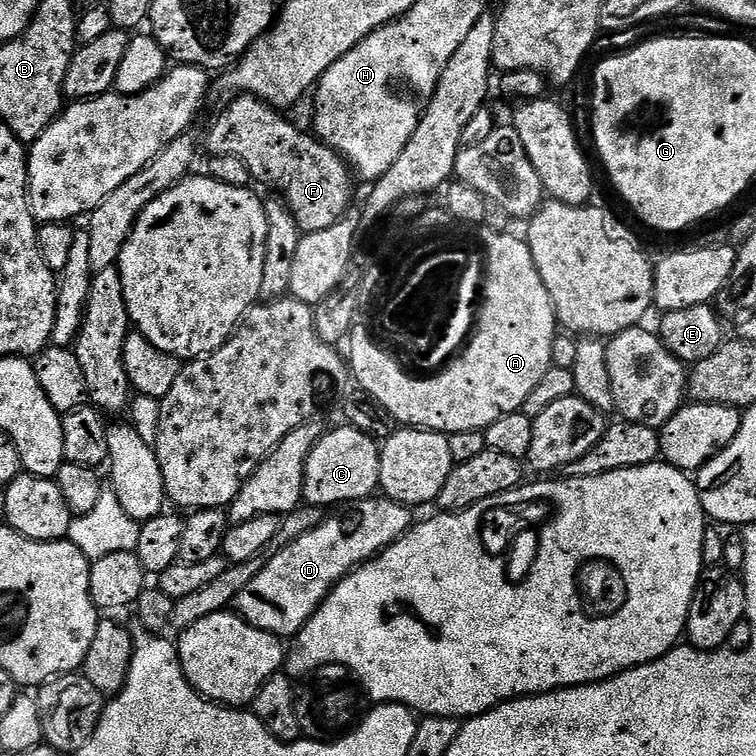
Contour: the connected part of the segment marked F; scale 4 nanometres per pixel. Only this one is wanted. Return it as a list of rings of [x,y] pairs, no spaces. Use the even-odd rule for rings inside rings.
[[[243,94],[237,95],[232,98],[232,101],[221,110],[216,116],[216,121],[208,128],[208,148],[209,153],[212,156],[233,156],[238,158],[246,166],[249,177],[253,181],[257,180],[260,184],[265,184],[268,188],[273,188],[273,193],[278,194],[279,199],[284,201],[285,206],[290,210],[290,214],[294,214],[294,222],[300,227],[301,233],[305,232],[317,232],[318,230],[326,230],[326,226],[334,226],[334,222],[338,222],[342,217],[349,215],[350,209],[348,208],[352,204],[352,180],[354,181],[354,172],[350,167],[347,160],[344,159],[340,153],[335,152],[331,146],[324,143],[323,140],[317,138],[311,131],[303,132],[300,128],[295,128],[290,121],[287,120],[287,115],[281,114],[272,108],[271,105],[264,103],[264,101],[259,100],[256,96],[245,96]]]

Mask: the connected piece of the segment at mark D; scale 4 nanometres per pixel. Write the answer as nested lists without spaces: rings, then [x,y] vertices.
[[[387,498],[376,499],[355,501],[354,506],[341,511],[344,512],[341,516],[329,515],[314,530],[302,534],[302,538],[271,553],[254,582],[238,594],[235,611],[255,628],[281,638],[297,636],[342,577],[385,552],[412,527],[413,509],[409,505]]]

